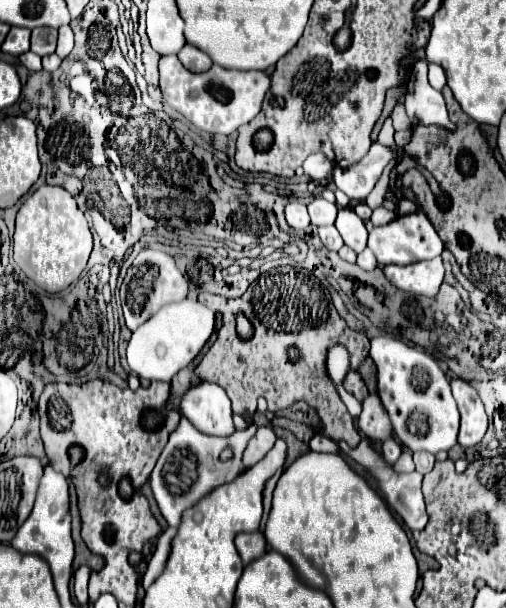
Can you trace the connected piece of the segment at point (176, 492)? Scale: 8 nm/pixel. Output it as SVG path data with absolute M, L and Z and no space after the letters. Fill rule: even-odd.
M233 414L233 421L236 424L236 431L229 437L217 437L205 435L197 431L185 417L181 419L177 431L171 433L169 443L165 445L153 473L151 473L151 487L155 501L167 519L169 527L179 527L181 515L185 509L193 507L201 497L209 495L219 485L229 483L239 476L245 466L242 462L243 452L249 440L255 435L258 426L255 423L248 424L241 415ZM226 447L232 449L233 457L240 460L240 466L224 466L219 455Z

